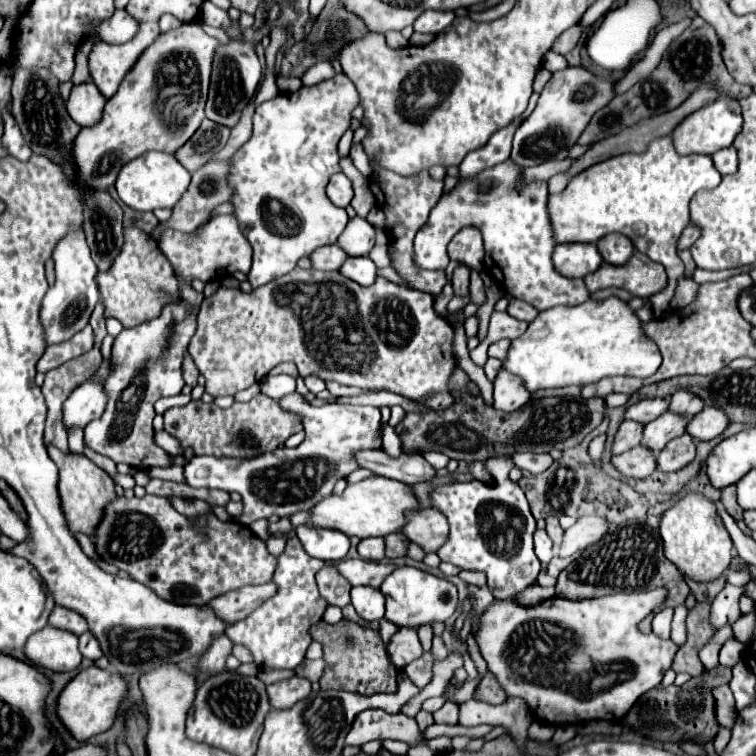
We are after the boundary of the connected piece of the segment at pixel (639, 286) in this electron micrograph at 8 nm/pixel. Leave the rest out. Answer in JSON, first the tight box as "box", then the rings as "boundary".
{"box":[584,252,666,298],"boundary":[[[634,252],[628,264],[614,266],[604,262],[596,272],[584,276],[586,288],[590,292],[604,288],[624,288],[632,296],[650,298],[666,286],[666,270],[662,264],[648,260],[648,256]]]}

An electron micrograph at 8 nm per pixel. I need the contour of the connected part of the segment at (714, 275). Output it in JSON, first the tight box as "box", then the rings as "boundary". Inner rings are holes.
{"box":[692,266,750,284],"boundary":[[[744,266],[744,268],[740,268],[740,270],[722,270],[722,272],[706,272],[706,270],[696,268],[696,270],[692,272],[692,280],[694,280],[694,282],[698,282],[698,284],[708,282],[708,280],[724,280],[724,278],[734,276],[734,274],[748,272],[748,268],[750,268],[750,266]]]}

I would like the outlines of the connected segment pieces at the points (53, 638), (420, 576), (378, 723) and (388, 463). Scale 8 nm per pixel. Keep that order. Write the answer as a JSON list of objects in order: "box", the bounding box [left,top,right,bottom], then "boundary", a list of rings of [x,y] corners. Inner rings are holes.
[{"box":[24,624,82,672],"boundary":[[[50,624],[28,638],[24,652],[36,666],[54,672],[76,670],[82,662],[82,654],[78,650],[78,636],[68,630],[52,628]]]},{"box":[380,566,458,628],"boundary":[[[412,566],[396,568],[392,574],[386,576],[380,590],[386,596],[386,620],[394,622],[400,628],[402,626],[418,628],[422,624],[432,624],[436,620],[444,622],[458,608],[458,592],[452,582],[448,582],[446,578],[432,576],[432,574],[412,568]]]},{"box":[348,710,424,746],"boundary":[[[364,710],[360,716],[356,716],[348,736],[348,746],[362,746],[372,740],[402,740],[410,746],[416,746],[424,738],[420,736],[420,728],[414,718],[408,718],[404,714],[388,714],[384,710]]]},{"box":[354,450,436,484],"boundary":[[[360,450],[354,454],[354,460],[360,468],[368,468],[378,476],[404,484],[432,480],[436,476],[434,468],[430,468],[430,464],[420,454],[400,454],[398,458],[392,458],[384,450]]]}]

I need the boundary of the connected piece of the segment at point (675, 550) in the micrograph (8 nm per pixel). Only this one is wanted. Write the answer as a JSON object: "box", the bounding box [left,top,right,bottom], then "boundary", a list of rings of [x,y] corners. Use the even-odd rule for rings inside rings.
{"box":[660,492,732,582],"boundary":[[[690,492],[668,508],[660,518],[660,536],[664,540],[664,556],[676,564],[680,572],[696,582],[708,582],[728,570],[732,562],[732,540],[716,512],[716,504],[700,492]]]}

